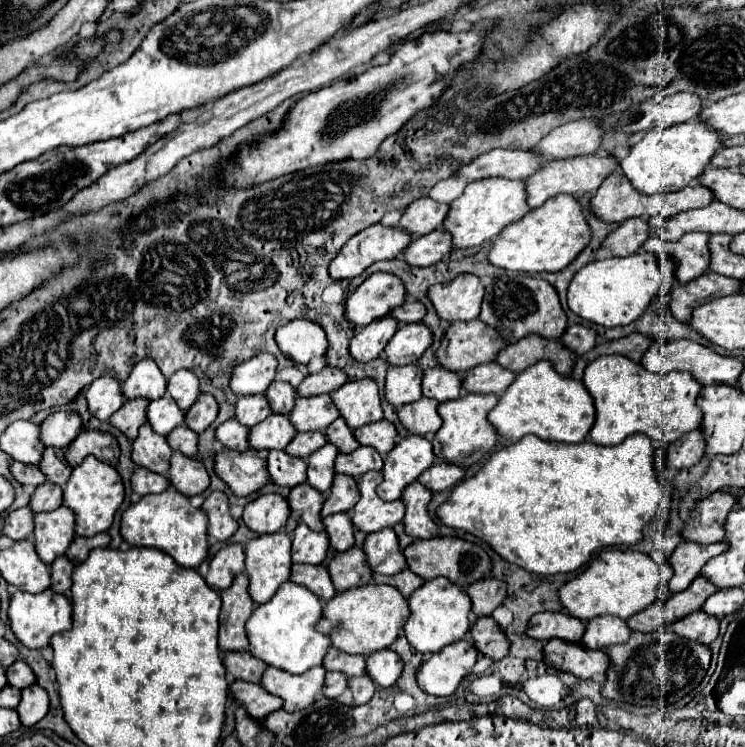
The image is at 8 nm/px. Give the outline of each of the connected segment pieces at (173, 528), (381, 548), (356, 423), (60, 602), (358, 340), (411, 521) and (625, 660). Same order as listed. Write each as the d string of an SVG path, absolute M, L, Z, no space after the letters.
M173 487L159 495L141 497L139 503L129 505L121 517L121 537L133 547L155 547L175 559L177 565L195 569L207 557L207 515L191 507L189 497L179 495Z
M383 529L379 533L367 535L361 549L365 551L367 565L373 573L395 575L407 565L399 551L397 535L391 529Z
M371 379L345 383L331 393L331 401L351 429L383 419L381 393Z
M15 591L9 601L7 609L9 617L9 627L15 633L17 641L23 643L27 649L43 649L47 647L47 639L55 633L67 631L71 627L71 599L65 595L55 595L53 591L43 591L39 595L27 595L25 591Z
M389 315L383 319L375 319L375 323L369 323L367 327L355 331L355 335L349 341L349 351L355 361L367 363L371 359L377 359L383 347L389 343L391 335L395 335L397 325Z
M411 483L403 489L399 501L405 503L405 533L413 539L431 539L437 535L437 525L427 513L427 505L431 501L431 491L421 483Z
M665 631L653 647L649 633L633 633L625 643L607 647L605 653L609 657L609 667L605 673L607 679L601 695L609 701L637 707L665 707L677 703L681 697L689 695L695 687L699 687L711 661L709 647L683 639L673 631Z

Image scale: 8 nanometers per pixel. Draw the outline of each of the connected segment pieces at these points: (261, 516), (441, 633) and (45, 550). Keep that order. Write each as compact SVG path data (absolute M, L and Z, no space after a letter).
M261 495L255 501L247 503L243 509L243 521L251 531L259 535L277 533L283 529L289 513L291 511L287 511L287 501L281 495Z
M447 579L425 581L407 597L407 605L411 613L403 627L403 633L409 645L419 653L435 653L439 651L439 647L463 639L471 629L471 601L467 599L467 593L461 587L451 587Z
M59 507L49 513L39 513L33 517L33 545L43 559L43 563L51 565L55 557L63 555L75 537L75 515L67 511L67 507Z

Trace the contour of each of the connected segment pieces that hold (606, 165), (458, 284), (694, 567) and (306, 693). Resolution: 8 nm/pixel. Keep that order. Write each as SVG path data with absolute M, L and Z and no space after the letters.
M589 155L589 157L573 157L573 159L561 159L561 161L547 161L535 175L531 175L525 181L525 191L527 191L527 205L531 209L543 205L549 197L555 195L579 195L579 193L591 193L597 191L603 179L619 165L617 159L611 155Z
M459 275L449 283L429 287L429 301L443 321L471 321L479 317L483 301L483 285L475 275Z
M683 541L673 555L669 557L669 565L673 569L673 577L669 579L667 587L671 593L679 593L699 575L699 569L703 563L707 563L711 557L723 553L727 549L727 543L713 543L713 545L697 545L691 541Z
M267 667L261 679L261 685L267 693L281 697L285 711L301 711L311 705L321 687L323 687L325 671L323 667L313 667L307 673L291 675L287 671L277 671L275 667Z

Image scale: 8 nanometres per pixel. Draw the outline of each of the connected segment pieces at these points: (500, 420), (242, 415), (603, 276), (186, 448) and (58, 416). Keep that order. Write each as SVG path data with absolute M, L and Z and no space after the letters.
M539 361L513 379L507 391L499 397L497 407L487 415L487 419L497 435L513 443L529 433L547 441L579 443L585 441L589 429L593 427L595 409L593 399L589 391L585 391L581 381L555 375L555 371L551 371L551 363Z
M253 395L253 397L239 397L235 403L235 419L243 425L243 427L253 427L257 423L261 423L265 417L271 415L269 403L265 399L265 395Z
M643 251L631 257L609 257L591 261L575 273L567 289L567 305L581 319L603 327L629 325L645 311L659 289L663 295L670 293L675 282L674 271L675 263L671 263L671 259L660 263L651 253Z
M183 425L175 427L175 431L171 431L167 435L167 443L173 451L181 451L187 457L197 455L197 433L191 433L191 429L187 429Z
M57 411L45 417L45 421L39 427L39 441L45 447L57 447L63 449L67 447L81 429L81 419L77 413L65 413Z

